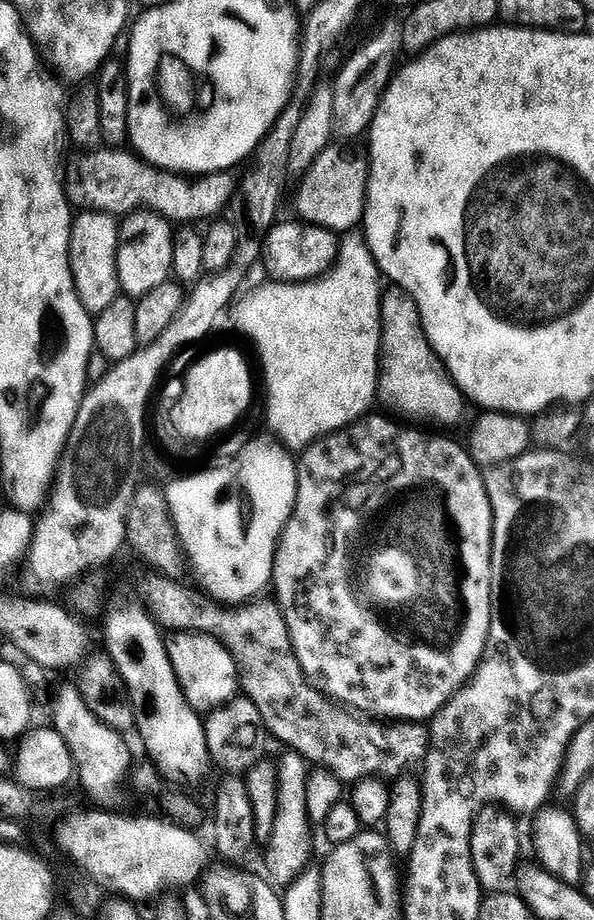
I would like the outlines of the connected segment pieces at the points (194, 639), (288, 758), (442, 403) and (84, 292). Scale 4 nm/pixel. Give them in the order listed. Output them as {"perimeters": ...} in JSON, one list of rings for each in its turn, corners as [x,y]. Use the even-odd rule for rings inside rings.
{"perimeters":[[[[180,630],[167,637],[170,662],[184,691],[186,702],[199,714],[211,714],[237,699],[240,673],[228,648],[214,636],[195,630]]],[[[288,750],[276,765],[276,820],[272,825],[272,831],[267,837],[268,851],[264,854],[266,866],[265,875],[277,889],[285,889],[307,867],[308,860],[308,828],[310,829],[310,817],[308,803],[306,802],[306,790],[310,770],[307,761],[300,753]]],[[[388,286],[383,289],[380,297],[380,383],[378,385],[378,400],[379,403],[384,403],[388,408],[397,408],[404,416],[409,416],[409,421],[420,422],[416,420],[425,420],[428,424],[456,424],[464,416],[464,404],[466,405],[466,397],[463,392],[460,391],[460,387],[457,386],[455,380],[449,374],[447,368],[444,367],[444,361],[435,350],[432,349],[432,344],[428,340],[428,331],[424,328],[424,323],[420,317],[420,311],[418,306],[414,302],[414,298],[405,288],[399,286]]],[[[84,210],[72,221],[70,234],[70,266],[72,267],[72,281],[80,301],[86,306],[107,305],[115,301],[118,296],[116,278],[116,258],[119,244],[122,241],[122,228],[117,217],[103,210]]]]}

